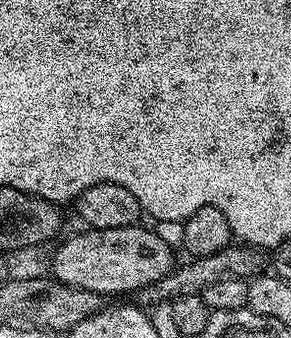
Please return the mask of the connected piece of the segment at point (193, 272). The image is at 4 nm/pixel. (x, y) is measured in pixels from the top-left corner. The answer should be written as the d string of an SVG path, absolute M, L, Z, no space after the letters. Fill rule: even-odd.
M233 242L227 248L218 250L218 254L206 254L195 257L192 264L184 264L177 267L158 282L150 282L142 286L137 292L131 293L130 300L137 308L155 310L165 302L171 302L183 296L195 296L202 294L206 286L214 286L214 282L226 282L227 280L253 280L265 271L265 253L259 248L251 247L243 242ZM180 268L180 269L179 269Z

